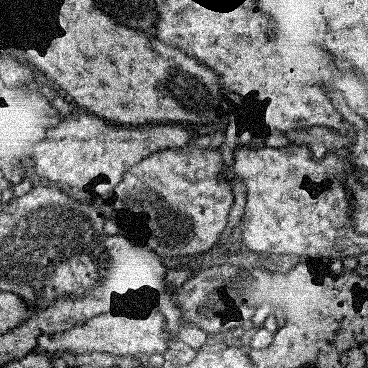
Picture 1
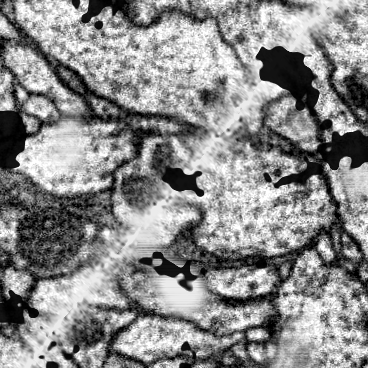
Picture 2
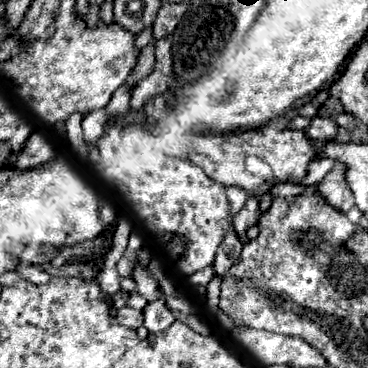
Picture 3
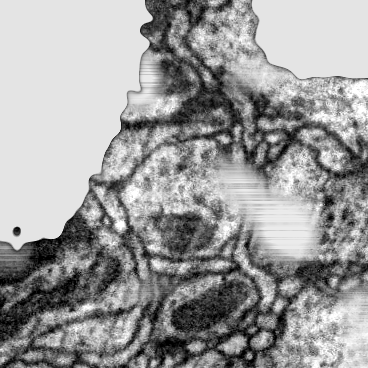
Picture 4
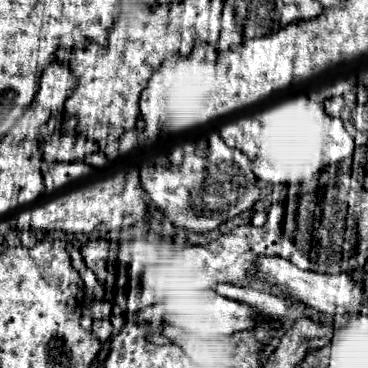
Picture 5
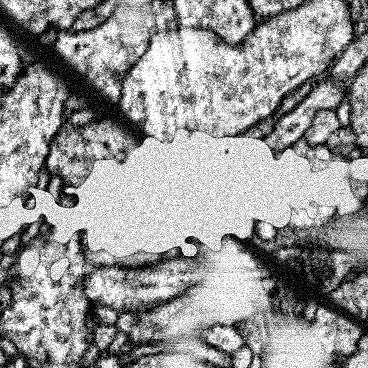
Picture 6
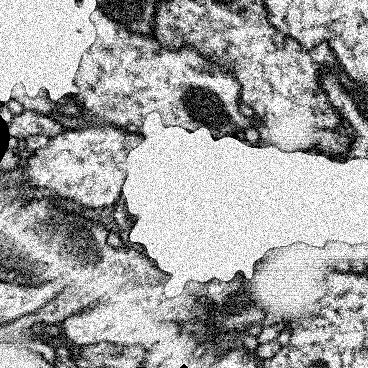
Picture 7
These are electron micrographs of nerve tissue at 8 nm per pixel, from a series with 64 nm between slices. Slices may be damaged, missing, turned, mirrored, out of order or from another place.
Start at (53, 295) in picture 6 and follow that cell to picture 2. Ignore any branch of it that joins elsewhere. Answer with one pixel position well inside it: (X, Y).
(321, 334)

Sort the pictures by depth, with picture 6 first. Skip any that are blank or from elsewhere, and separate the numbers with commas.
6, 2, 5, 7, 1, 4, 3

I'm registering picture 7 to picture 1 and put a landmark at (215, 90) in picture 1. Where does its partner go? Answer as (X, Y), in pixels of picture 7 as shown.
(223, 98)

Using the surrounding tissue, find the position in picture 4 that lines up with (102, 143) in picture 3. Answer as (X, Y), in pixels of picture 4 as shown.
(235, 110)

